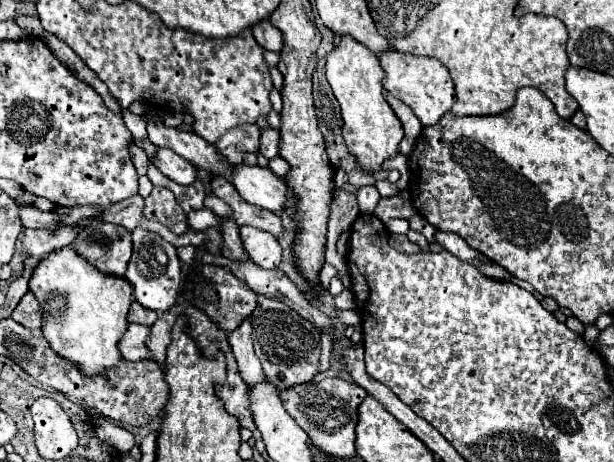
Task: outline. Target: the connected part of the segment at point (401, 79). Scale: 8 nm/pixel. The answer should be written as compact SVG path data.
M391 49L383 53L383 57L379 57L379 63L385 71L383 87L399 101L403 101L417 115L423 127L435 125L445 113L451 111L455 103L455 87L451 75L447 73L447 69L443 69L443 65L439 65L439 61L431 57L403 57L395 53L395 49Z

